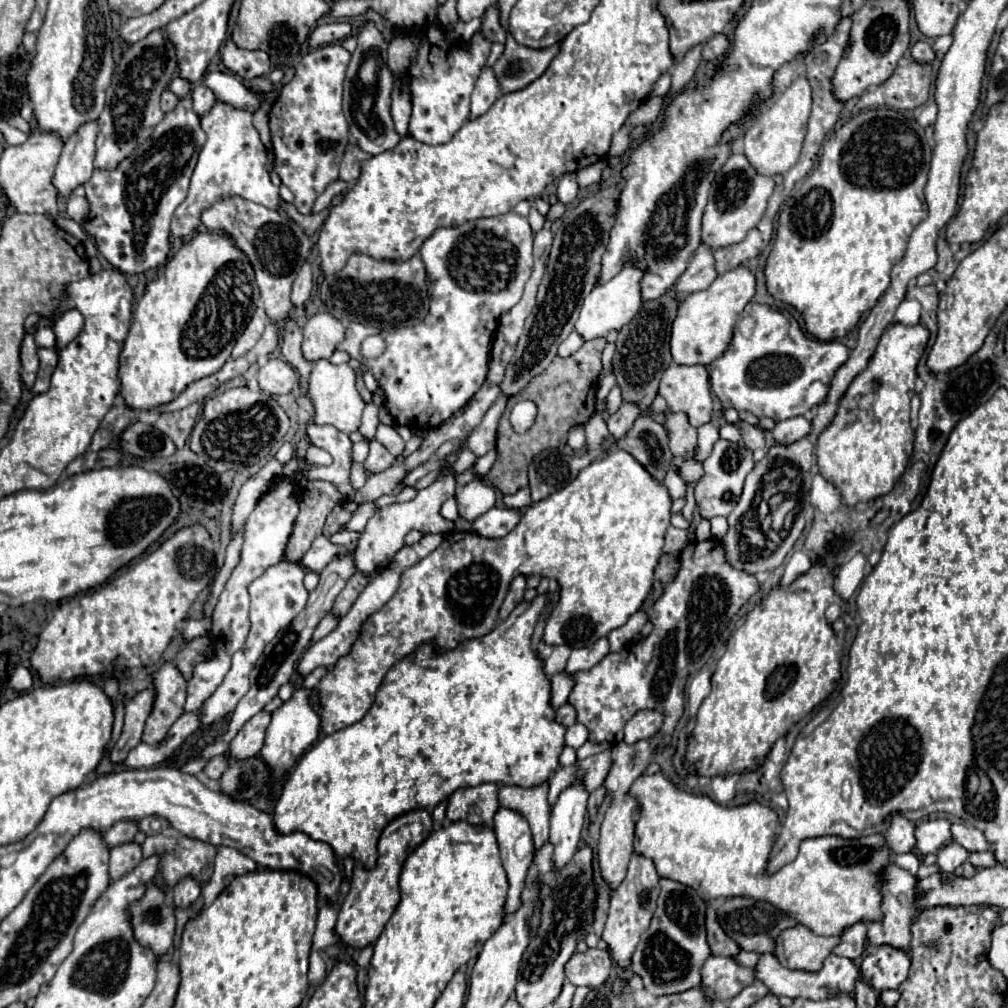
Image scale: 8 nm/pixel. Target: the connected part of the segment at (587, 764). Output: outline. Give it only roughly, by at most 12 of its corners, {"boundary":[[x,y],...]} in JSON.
{"boundary":[[611,752],[579,760],[585,786],[593,792],[603,784]]}

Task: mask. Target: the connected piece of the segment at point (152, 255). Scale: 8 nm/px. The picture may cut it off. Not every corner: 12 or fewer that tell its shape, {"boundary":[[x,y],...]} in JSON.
{"boundary":[[185,96],[83,184],[83,228],[117,270],[165,264],[205,140]]}

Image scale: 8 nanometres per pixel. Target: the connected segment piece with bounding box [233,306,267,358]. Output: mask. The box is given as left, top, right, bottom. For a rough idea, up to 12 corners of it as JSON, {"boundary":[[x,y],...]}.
{"boundary":[[257,308],[243,336],[233,348],[233,358],[247,354],[263,336],[267,314]]}

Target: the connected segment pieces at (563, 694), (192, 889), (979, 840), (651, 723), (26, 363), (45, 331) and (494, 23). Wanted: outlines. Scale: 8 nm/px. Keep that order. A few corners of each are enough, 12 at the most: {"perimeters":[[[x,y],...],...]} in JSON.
{"perimeters":[[[565,670],[551,678],[551,704],[567,702],[575,678]],[[183,878],[173,886],[175,906],[189,906],[201,892],[199,880]],[[953,824],[955,844],[969,852],[989,850],[983,832]],[[641,710],[625,724],[625,742],[659,732],[663,716]],[[33,334],[21,344],[21,380],[31,388],[37,376],[39,358]],[[41,324],[35,332],[37,346],[53,348],[53,328]],[[491,6],[483,16],[481,32],[493,42],[505,42],[497,8]]]}

